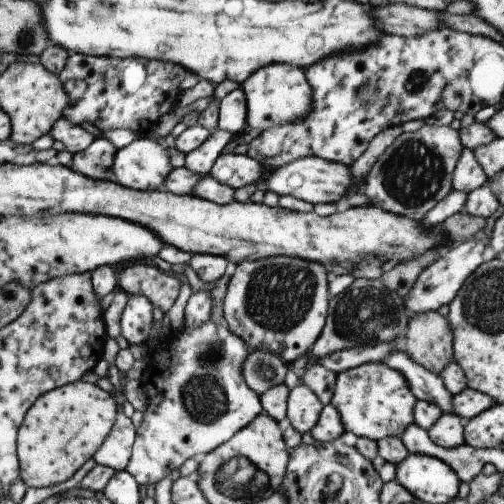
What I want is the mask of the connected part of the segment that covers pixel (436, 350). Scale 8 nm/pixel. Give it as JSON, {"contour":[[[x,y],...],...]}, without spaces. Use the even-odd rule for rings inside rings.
{"contour":[[[437,311],[413,315],[403,334],[401,350],[425,370],[439,375],[452,358],[452,334]]]}

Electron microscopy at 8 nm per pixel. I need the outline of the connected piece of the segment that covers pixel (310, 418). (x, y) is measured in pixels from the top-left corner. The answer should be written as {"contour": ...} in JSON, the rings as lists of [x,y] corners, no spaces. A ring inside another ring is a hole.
{"contour":[[[298,384],[288,394],[286,402],[286,417],[299,434],[310,432],[318,419],[322,404],[307,386]]]}

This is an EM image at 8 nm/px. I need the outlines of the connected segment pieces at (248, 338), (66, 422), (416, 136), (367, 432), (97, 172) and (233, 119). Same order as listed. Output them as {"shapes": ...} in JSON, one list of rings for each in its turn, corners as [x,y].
{"shapes":[[[[276,256],[256,261],[241,261],[229,278],[221,302],[223,323],[238,336],[249,350],[261,349],[276,354],[286,365],[309,353],[310,346],[322,331],[328,307],[325,268],[297,257]]],[[[83,380],[55,387],[36,398],[16,432],[18,476],[25,486],[44,489],[65,484],[105,440],[118,413],[116,403],[116,397]]],[[[423,125],[412,133],[402,132],[371,166],[359,193],[371,198],[372,205],[377,204],[384,211],[419,221],[428,210],[453,190],[452,172],[463,148],[457,130],[450,125]]],[[[381,361],[363,363],[337,373],[333,390],[330,404],[337,409],[345,432],[351,432],[357,437],[367,437],[375,442],[383,437],[399,437],[414,422],[412,412],[416,401],[415,396],[410,391],[403,375],[395,369],[390,369]]],[[[93,139],[85,150],[72,154],[70,169],[93,180],[112,178],[112,162],[117,149],[109,139]]],[[[241,88],[227,93],[217,105],[218,119],[216,127],[232,132],[236,137],[247,130],[246,100]]]]}

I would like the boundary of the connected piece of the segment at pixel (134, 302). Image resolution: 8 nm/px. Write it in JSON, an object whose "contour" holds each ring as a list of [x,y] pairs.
{"contour":[[[128,295],[119,318],[120,335],[131,344],[145,345],[153,323],[153,305],[141,295]]]}

